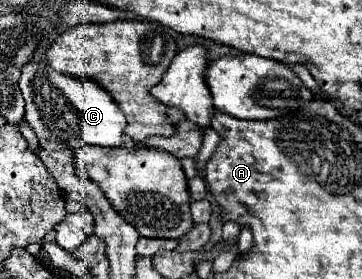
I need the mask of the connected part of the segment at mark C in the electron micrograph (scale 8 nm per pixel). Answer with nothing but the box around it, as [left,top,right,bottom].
[19,62,125,150]

